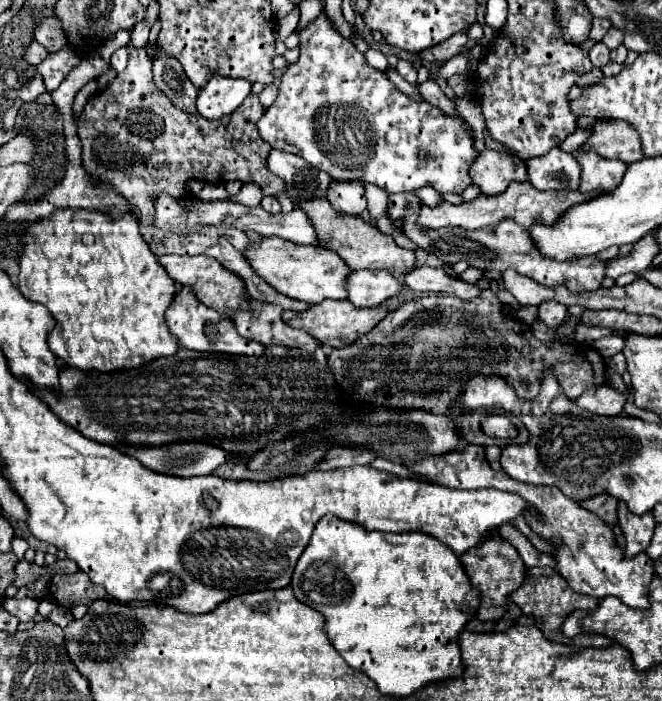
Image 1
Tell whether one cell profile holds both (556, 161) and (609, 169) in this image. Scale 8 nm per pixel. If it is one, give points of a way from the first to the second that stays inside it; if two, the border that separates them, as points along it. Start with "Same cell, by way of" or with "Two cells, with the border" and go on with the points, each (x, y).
Two cells, with the border (572, 154), (578, 160), (578, 163), (581, 167), (581, 181), (579, 190)

